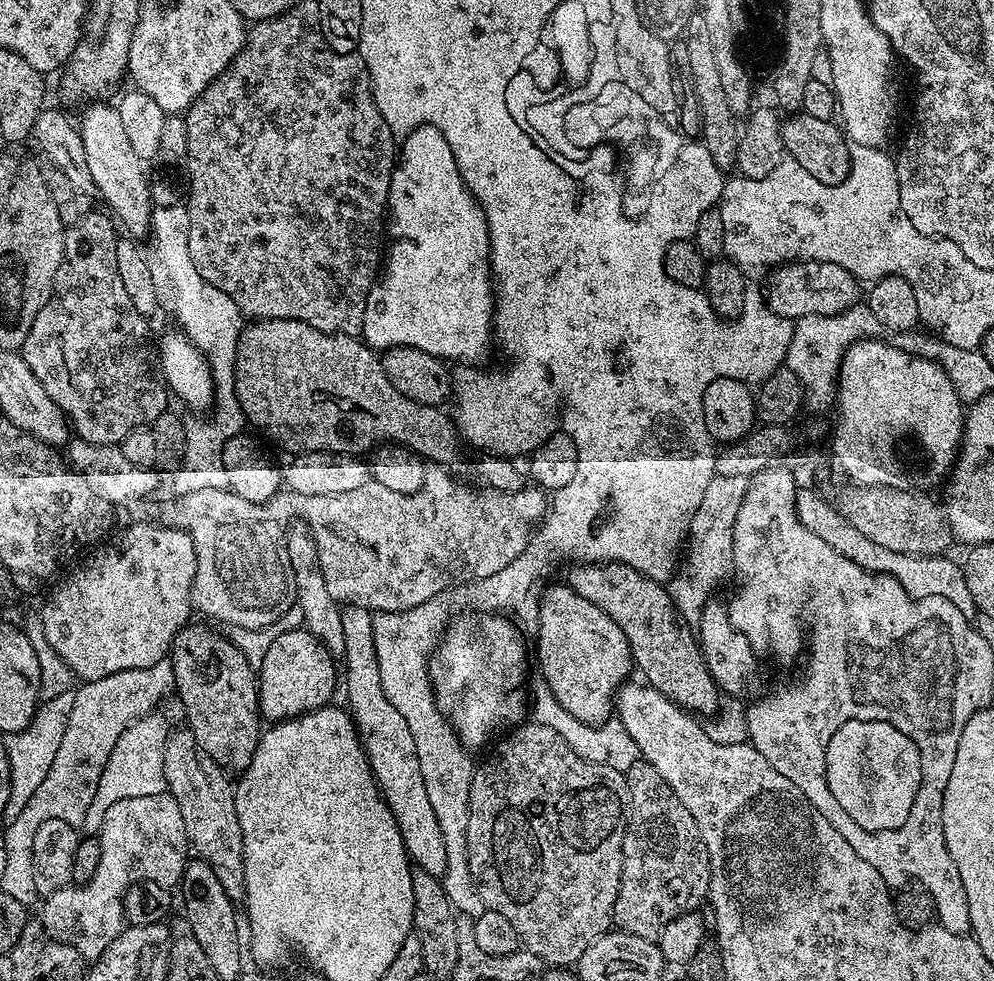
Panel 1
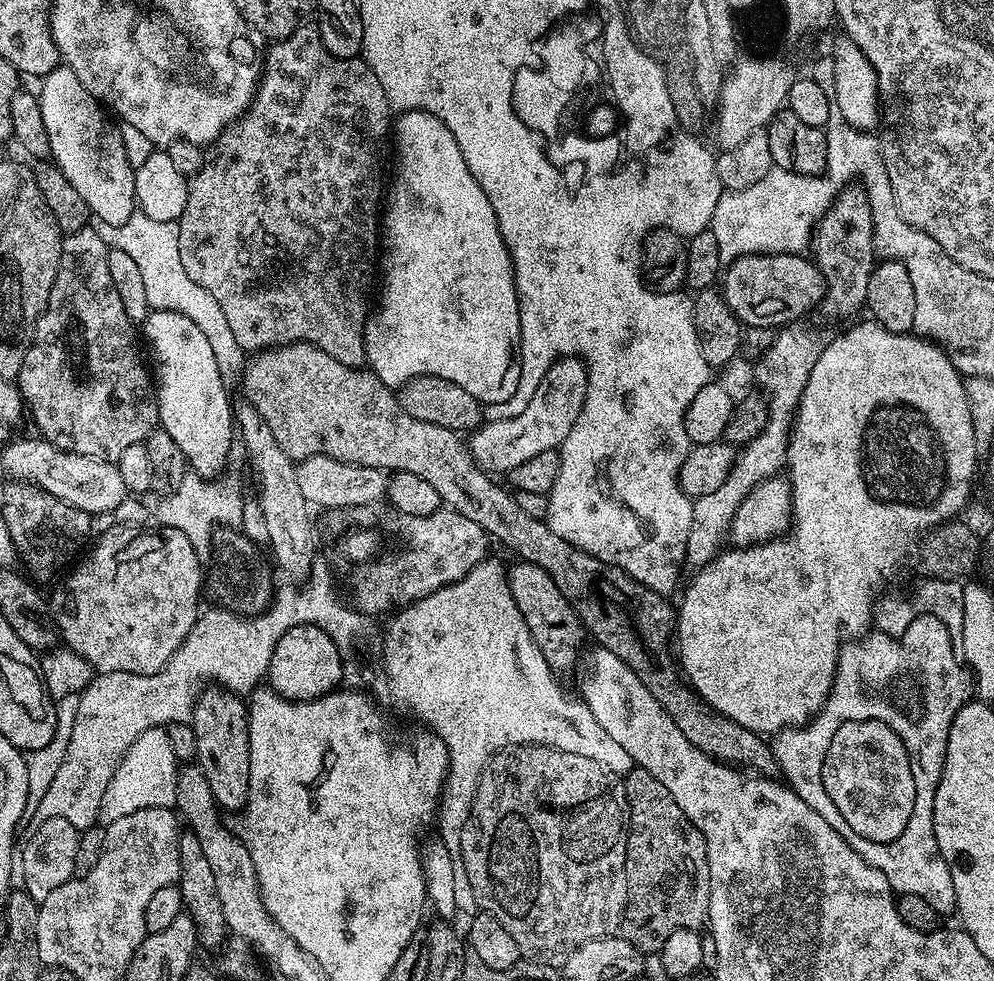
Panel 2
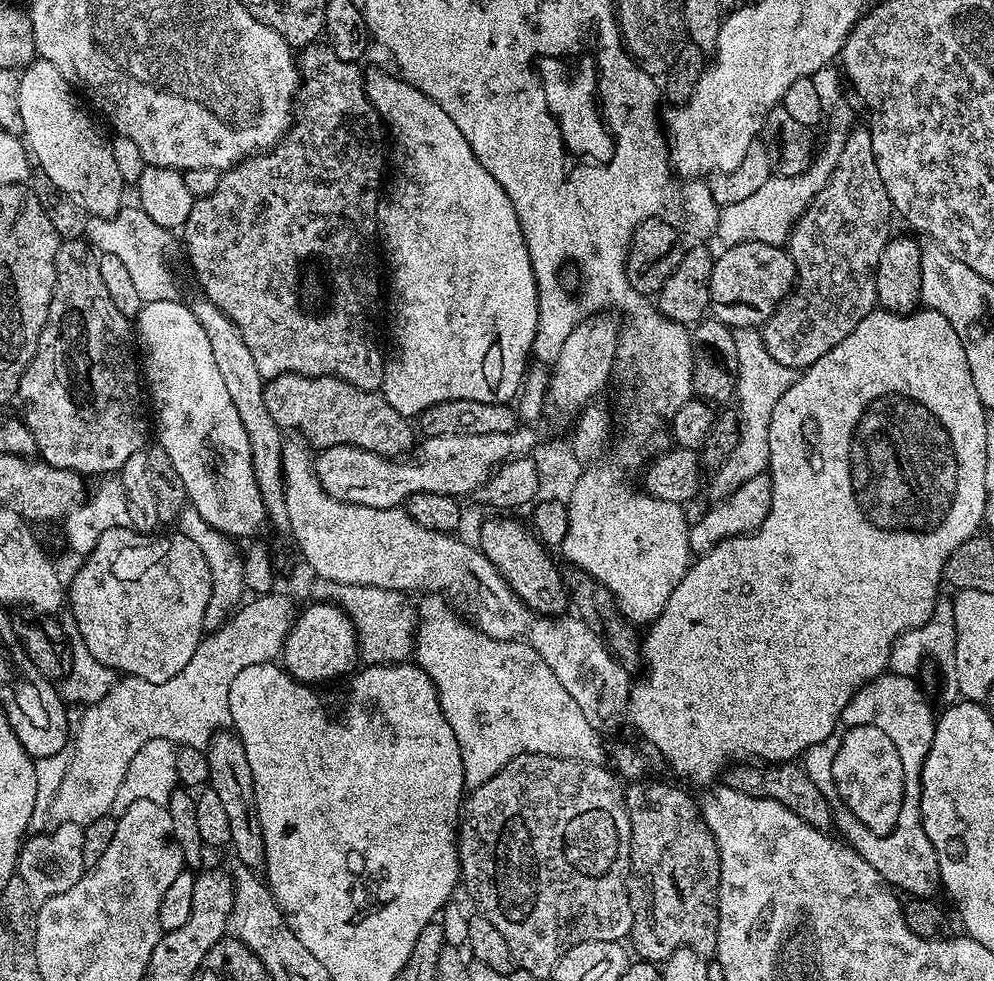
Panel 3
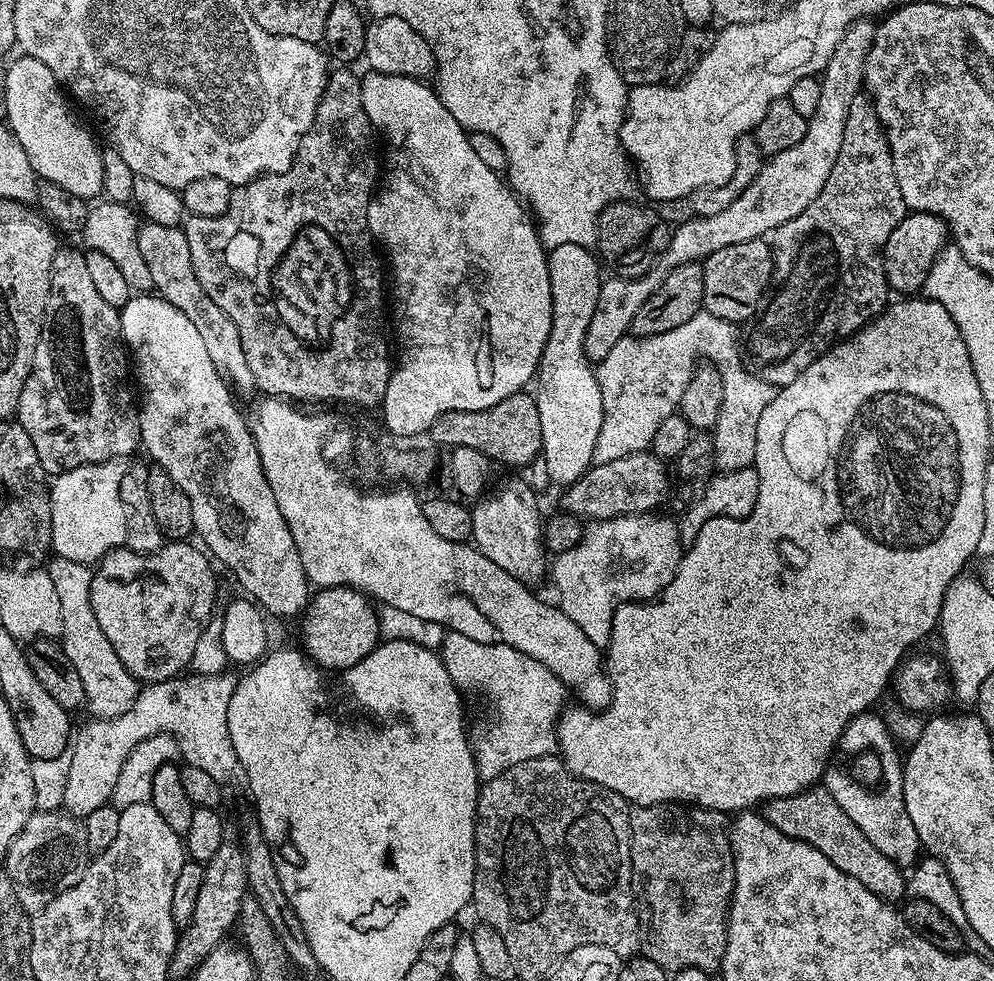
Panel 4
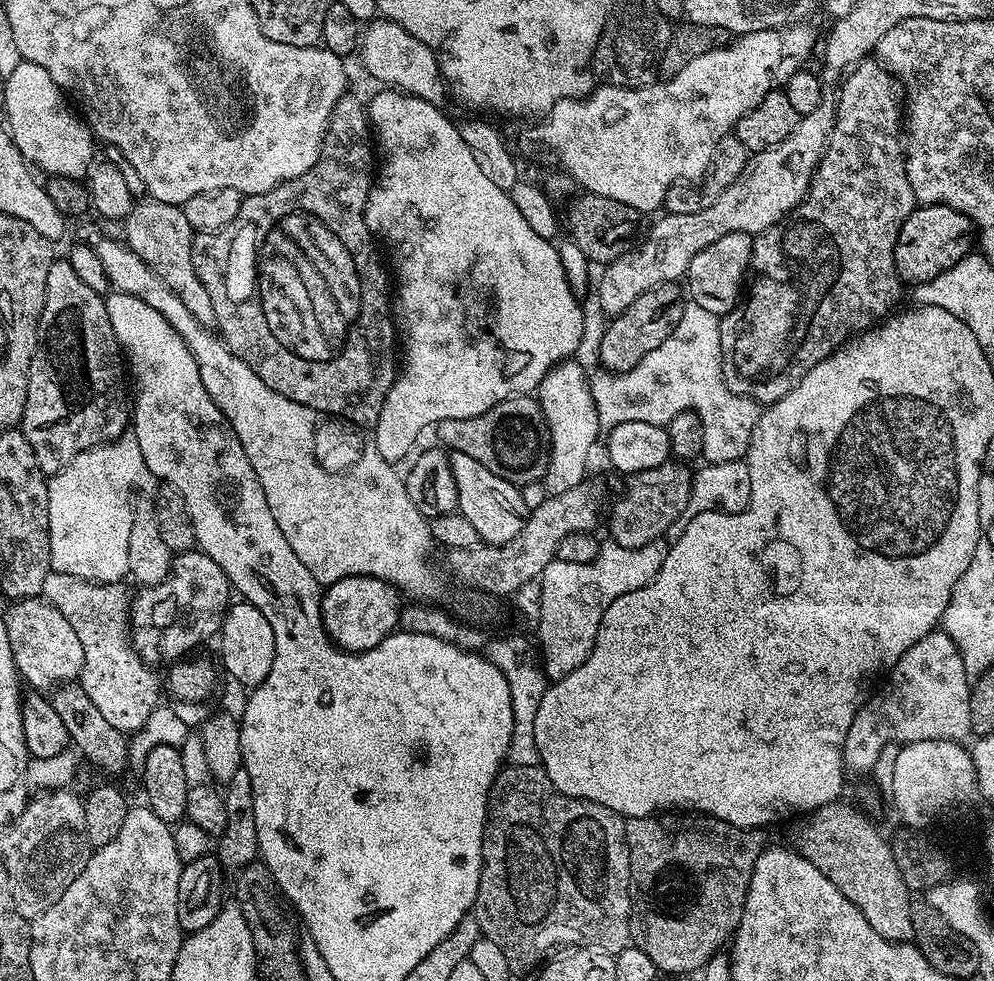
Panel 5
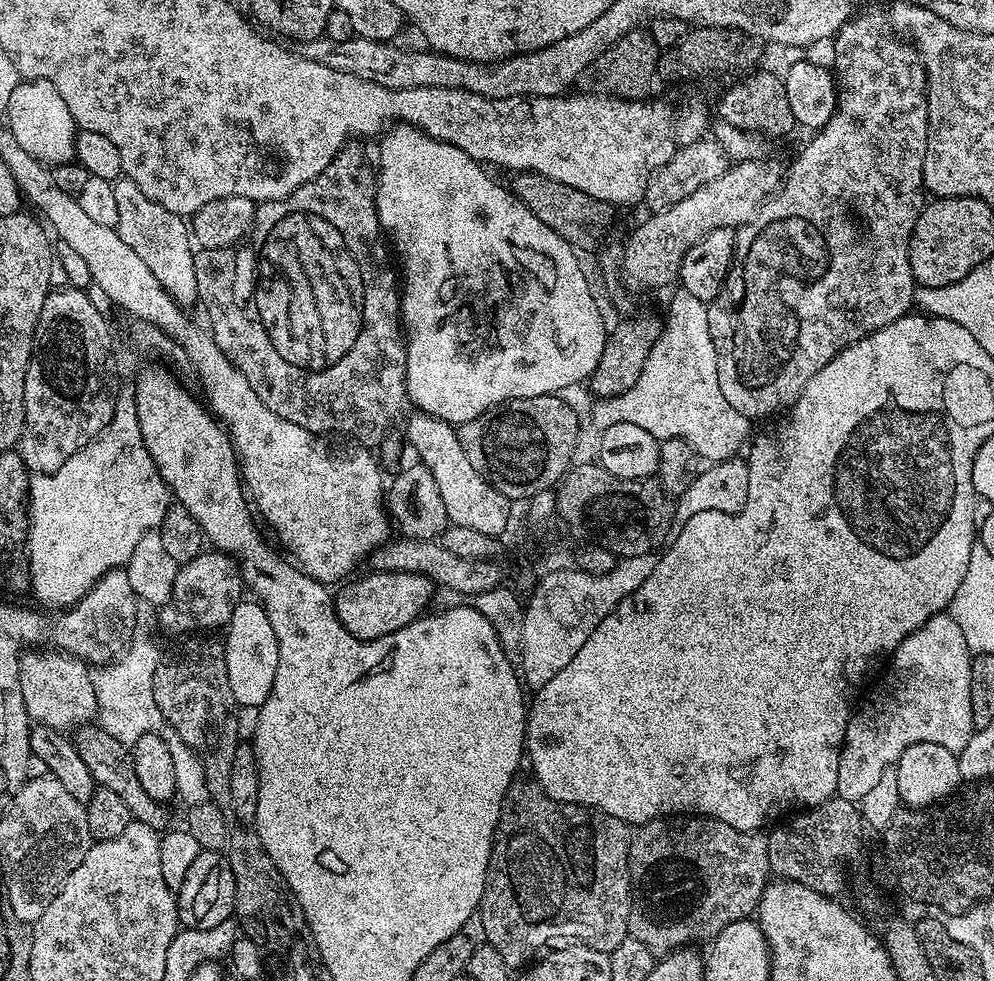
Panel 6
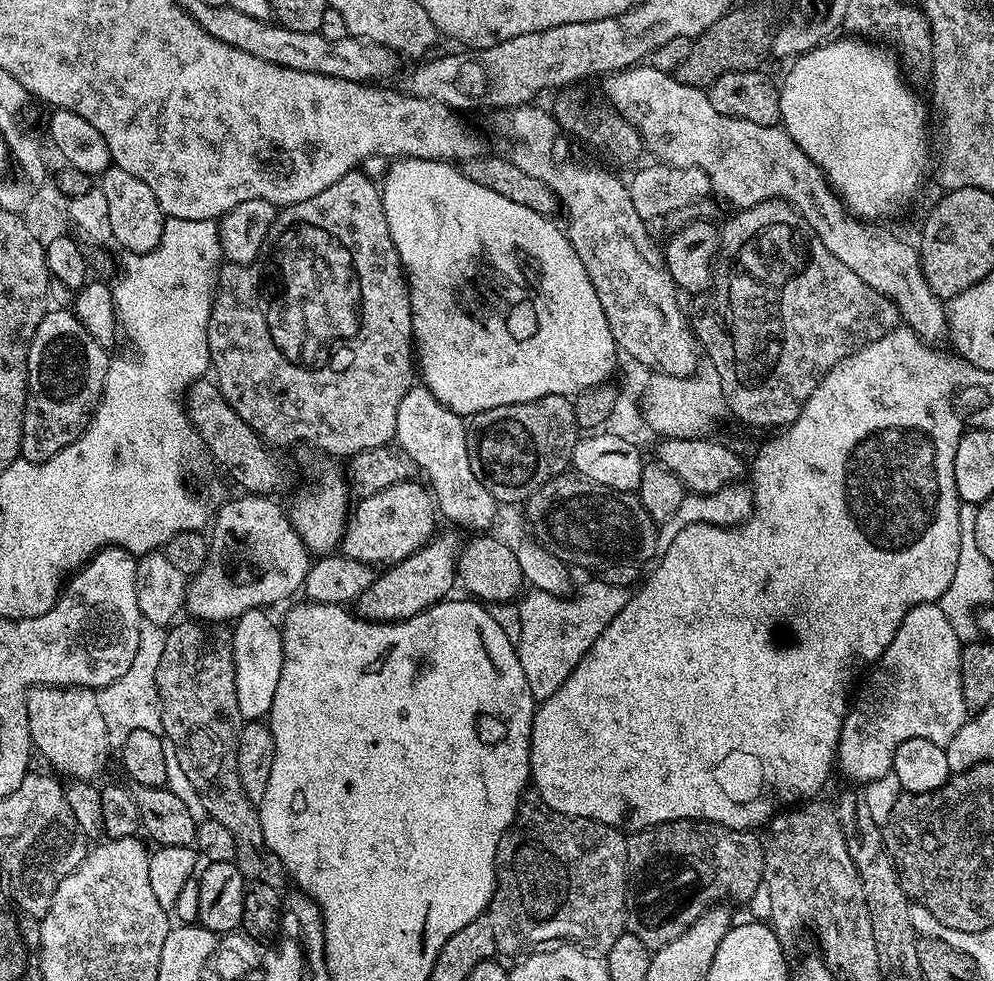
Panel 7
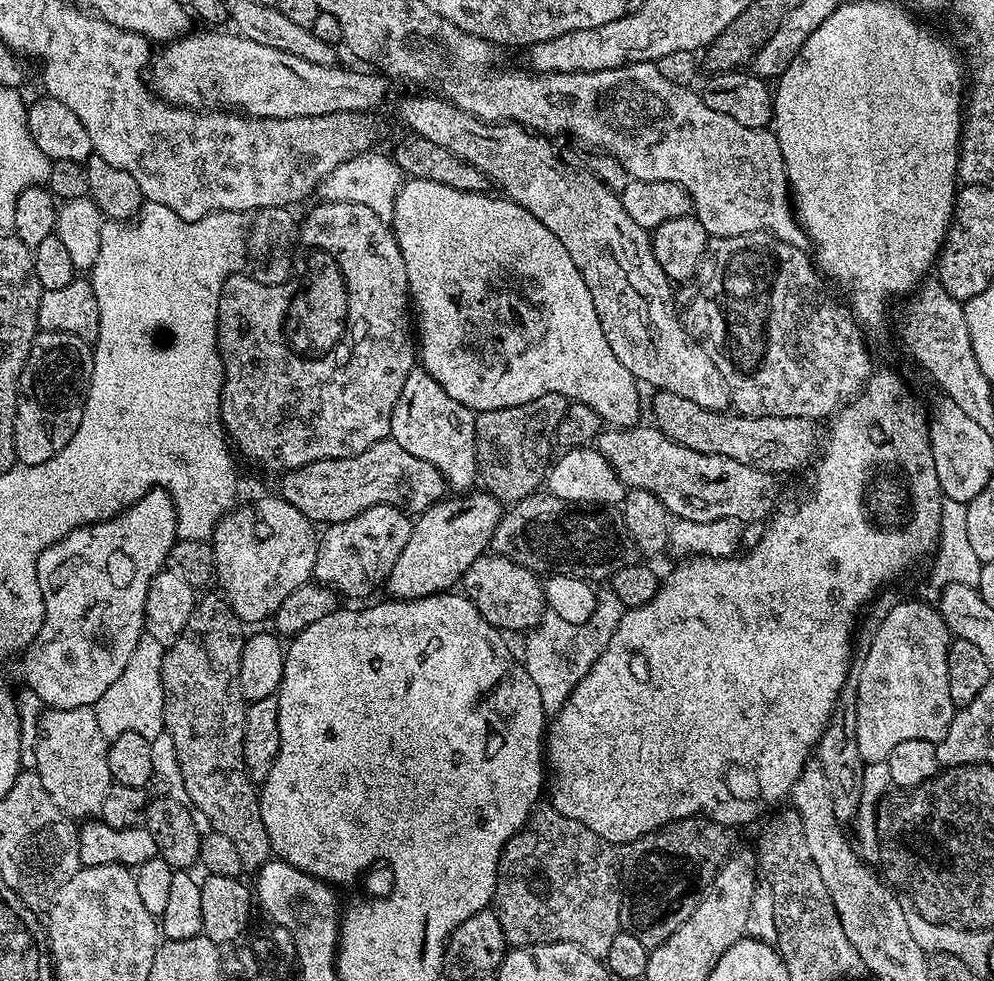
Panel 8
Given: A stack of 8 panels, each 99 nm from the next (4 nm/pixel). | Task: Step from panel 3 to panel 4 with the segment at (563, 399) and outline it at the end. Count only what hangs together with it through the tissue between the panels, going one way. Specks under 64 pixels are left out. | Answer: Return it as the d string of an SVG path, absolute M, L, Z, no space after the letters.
M865 18L862 20L855 20L854 23L842 34L842 40L838 42L838 46L834 46L834 54L830 54L830 62L826 62L823 72L819 73L818 79L820 81L820 93L818 94L818 110L814 110L814 114L808 117L808 125L806 126L806 134L802 134L802 142L797 142L795 146L790 146L790 150L782 150L778 154L767 157L761 163L760 173L755 176L750 182L750 186L746 186L746 190L742 190L742 194L738 198L734 198L734 202L730 202L730 206L726 206L726 210L718 210L718 214L713 216L701 216L699 218L691 218L685 224L680 224L669 235L668 247L660 253L658 259L649 267L648 271L639 278L619 278L620 280L605 279L601 286L601 293L598 294L597 309L594 310L594 316L590 319L590 326L585 334L585 354L592 362L599 362L606 358L606 354L610 354L610 350L614 346L614 342L618 342L624 336L629 335L632 323L634 322L634 314L638 314L638 310L642 310L642 306L650 298L650 294L654 294L654 290L658 290L658 286L663 282L664 277L672 272L678 266L683 264L694 264L707 260L710 254L714 254L718 250L722 250L726 246L734 246L738 242L750 242L751 240L758 240L767 237L769 234L782 227L786 222L790 222L790 218L798 218L798 214L802 214L802 210L806 210L806 206L810 206L810 202L814 202L814 198L818 198L818 194L822 194L822 186L826 186L826 178L830 178L830 170L834 170L834 162L838 162L838 150L842 150L842 134L846 130L846 110L850 110L850 102L856 96L861 95L862 85L864 82L864 62L866 54L868 53L869 46L872 45L872 38L876 33L876 24L871 19Z

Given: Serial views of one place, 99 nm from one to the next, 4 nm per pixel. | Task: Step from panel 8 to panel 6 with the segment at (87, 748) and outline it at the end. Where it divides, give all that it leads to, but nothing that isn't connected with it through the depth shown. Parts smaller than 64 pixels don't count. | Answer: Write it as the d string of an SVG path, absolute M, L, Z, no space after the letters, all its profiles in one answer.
M28 650L20 658L20 689L29 721L68 734L97 719L94 672L63 650Z

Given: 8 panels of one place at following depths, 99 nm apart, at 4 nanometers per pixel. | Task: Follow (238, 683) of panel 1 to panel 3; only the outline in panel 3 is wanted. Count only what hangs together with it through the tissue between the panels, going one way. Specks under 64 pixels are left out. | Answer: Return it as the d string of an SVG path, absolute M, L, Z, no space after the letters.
M221 730L213 736L209 742L206 753L209 760L209 778L207 783L218 794L218 799L222 802L222 807L226 810L228 821L230 822L230 852L236 855L235 859L247 868L260 870L264 867L266 858L266 842L262 838L262 826L258 818L256 809L256 799L254 798L254 778L250 770L250 762L246 762L246 750L242 746L239 736L232 730Z

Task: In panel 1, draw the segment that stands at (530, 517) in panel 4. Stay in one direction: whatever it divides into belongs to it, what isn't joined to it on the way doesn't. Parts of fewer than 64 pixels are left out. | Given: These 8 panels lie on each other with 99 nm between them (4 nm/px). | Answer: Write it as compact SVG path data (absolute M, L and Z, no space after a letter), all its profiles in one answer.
M549 583L538 596L538 611L534 621L536 627L536 648L534 644L534 656L540 659L540 672L544 675L547 691L552 692L566 710L566 714L574 714L578 722L587 724L606 724L613 719L614 701L621 686L633 675L634 665L630 644L626 642L626 636L622 634L622 628L608 614L598 610L594 602L586 602L567 583Z

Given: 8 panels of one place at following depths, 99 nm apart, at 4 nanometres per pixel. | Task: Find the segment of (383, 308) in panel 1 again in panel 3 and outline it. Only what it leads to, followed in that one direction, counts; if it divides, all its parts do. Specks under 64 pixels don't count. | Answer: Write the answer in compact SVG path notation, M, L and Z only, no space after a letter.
M376 68L363 69L364 89L366 98L374 106L374 110L380 115L381 121L392 131L392 144L390 140L390 168L396 171L396 177L392 185L387 185L386 197L376 209L376 227L378 229L378 240L382 245L382 252L392 256L396 265L392 268L392 353L387 353L384 362L384 383L382 394L390 406L398 414L406 418L419 417L420 413L426 411L430 406L441 404L447 400L473 400L474 402L490 402L491 404L508 404L517 399L521 391L526 375L526 369L530 364L530 353L534 334L538 326L538 290L534 270L530 262L530 254L526 250L526 242L522 234L522 226L518 222L518 214L506 198L506 190L494 182L490 170L478 162L474 150L470 150L470 142L462 138L462 130L454 126L450 114L438 106L422 90L410 86L399 75L391 76L388 72L379 72Z

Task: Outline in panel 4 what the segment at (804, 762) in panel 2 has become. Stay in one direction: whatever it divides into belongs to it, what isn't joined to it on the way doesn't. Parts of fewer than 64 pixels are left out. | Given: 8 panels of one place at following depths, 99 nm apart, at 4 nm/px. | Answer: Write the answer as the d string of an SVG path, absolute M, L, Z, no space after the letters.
M835 782L829 783L827 790L830 794L834 794L834 802L838 802L838 806L842 806L842 810L846 810L846 814L850 814L850 822L854 822L858 826L858 830L862 830L862 834L866 834L866 838L871 844L878 846L878 850L882 850L882 854L886 854L886 858L890 858L901 866L907 866L907 864L912 866L917 863L922 852L922 845L918 838L918 830L914 830L914 822L910 822L910 818L906 814L902 783L892 782L881 791L880 796L872 796L870 792L864 792L860 788L856 788L856 792L854 792L854 788L850 788L846 792L846 790L840 790Z

